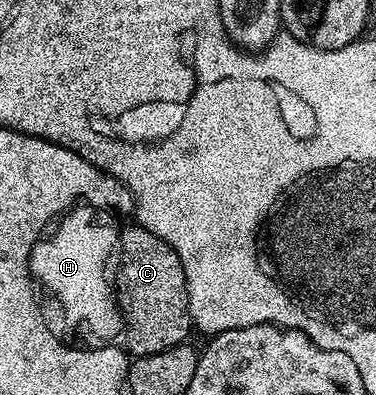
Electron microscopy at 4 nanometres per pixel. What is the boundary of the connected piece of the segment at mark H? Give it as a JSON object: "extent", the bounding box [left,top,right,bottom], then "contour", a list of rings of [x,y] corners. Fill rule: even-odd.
{"extent":[25,198,123,356],"contour":[[[83,198],[65,204],[65,208],[57,208],[57,212],[53,212],[53,216],[49,216],[49,220],[37,228],[37,236],[33,236],[33,244],[29,244],[29,252],[25,256],[25,284],[29,284],[33,312],[37,312],[37,321],[41,328],[45,328],[45,336],[49,336],[57,348],[65,348],[65,352],[81,352],[89,356],[89,352],[123,351],[119,343],[123,321],[111,287],[109,268],[109,259],[115,256],[118,233],[115,228],[113,232],[111,225],[100,224],[104,216],[107,216],[106,209],[93,206],[93,200]]]}

